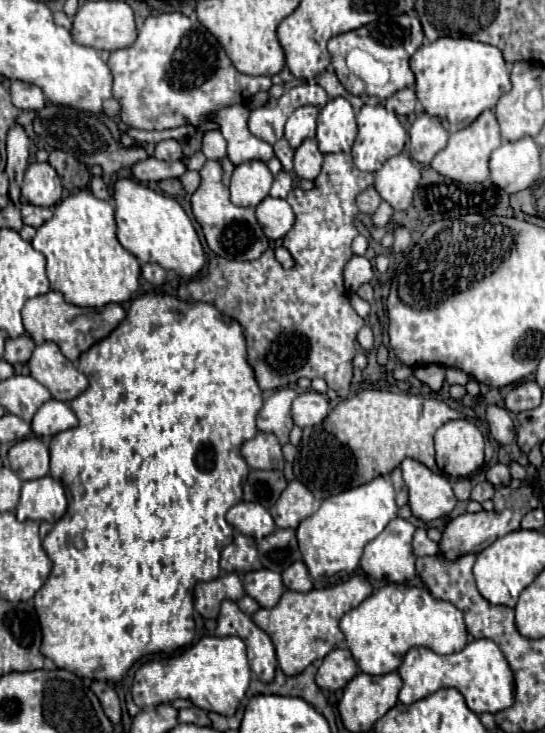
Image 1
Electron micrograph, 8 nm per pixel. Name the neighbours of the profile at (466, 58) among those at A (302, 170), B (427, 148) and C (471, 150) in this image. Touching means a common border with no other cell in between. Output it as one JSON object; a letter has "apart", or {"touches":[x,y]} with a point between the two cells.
{"A":"apart","B":{"touches":[437,118]},"C":{"touches":[472,121]}}

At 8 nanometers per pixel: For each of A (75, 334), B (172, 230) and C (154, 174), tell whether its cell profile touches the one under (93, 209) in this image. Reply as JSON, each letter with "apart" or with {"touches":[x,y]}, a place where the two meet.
{"A":{"touches":[84,306]},"B":{"touches":[117,236]},"C":"apart"}

